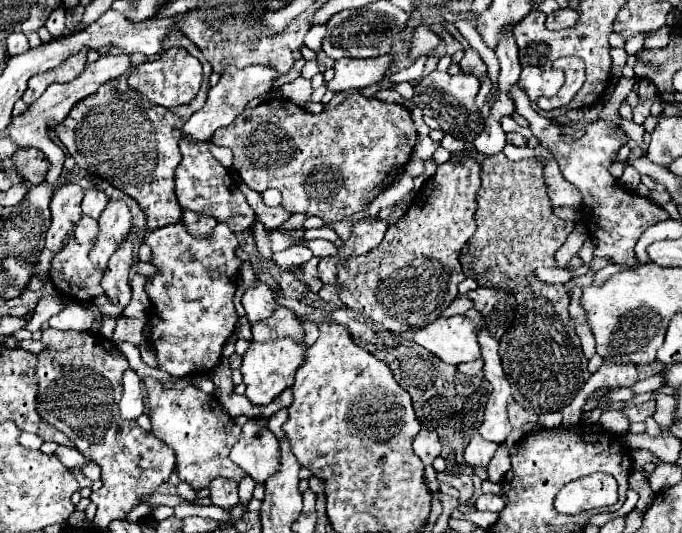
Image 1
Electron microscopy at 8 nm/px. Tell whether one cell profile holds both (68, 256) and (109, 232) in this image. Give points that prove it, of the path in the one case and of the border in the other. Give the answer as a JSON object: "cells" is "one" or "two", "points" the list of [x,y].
{"cells":"two","points":[[97,219],[99,234],[97,242],[90,252],[90,260],[93,260],[93,263],[103,271]]}

